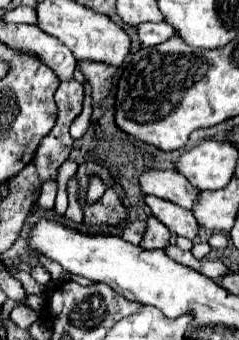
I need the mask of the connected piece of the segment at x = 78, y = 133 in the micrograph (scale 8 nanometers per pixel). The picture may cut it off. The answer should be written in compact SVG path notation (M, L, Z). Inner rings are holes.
M85 82L85 104L83 104L83 112L73 120L73 124L71 124L71 128L69 128L69 134L71 134L73 140L81 138L81 136L87 132L87 128L89 128L91 102L93 102L93 98L91 98L91 86Z

